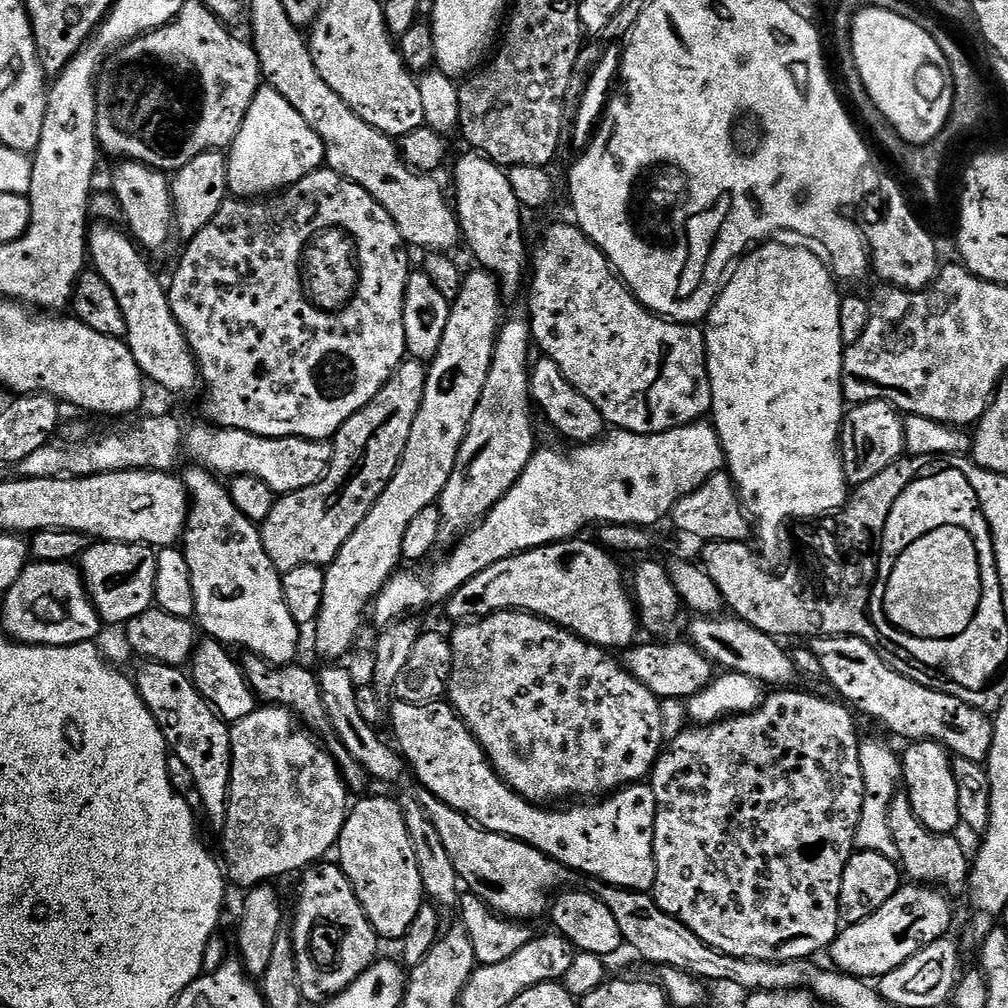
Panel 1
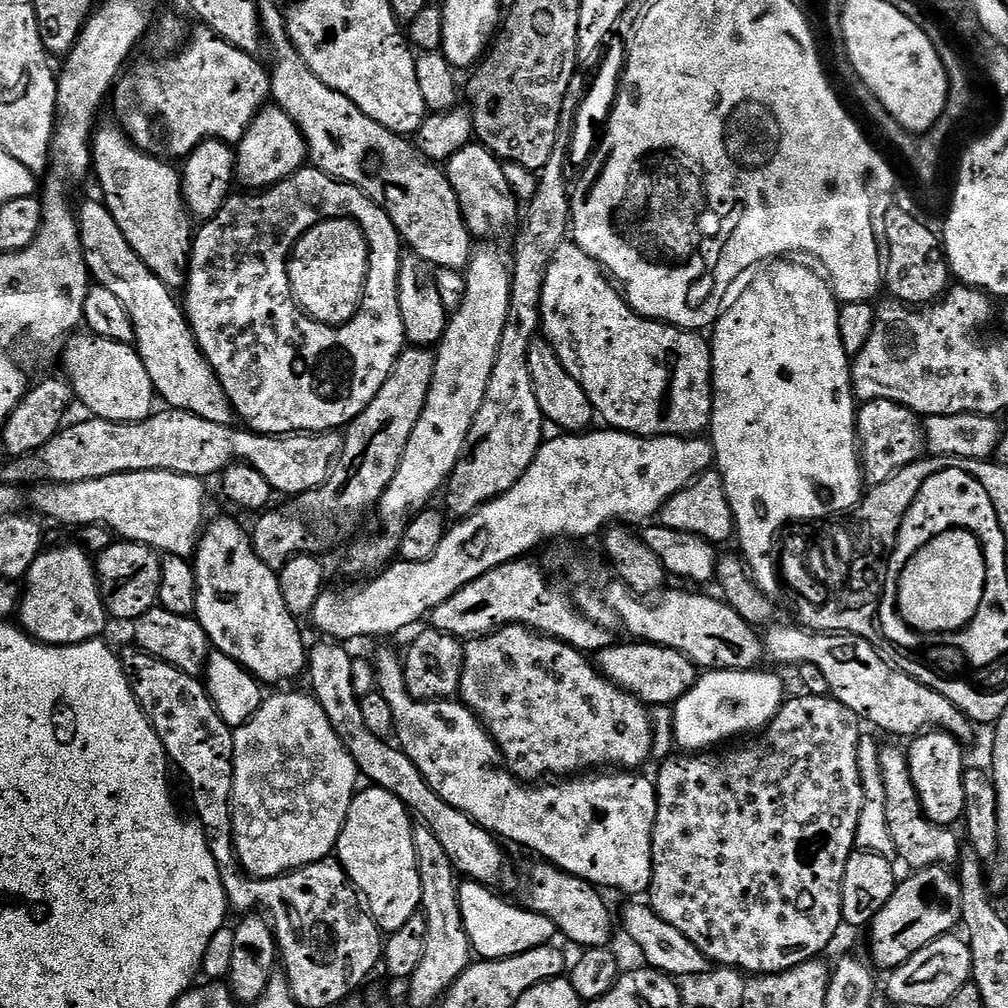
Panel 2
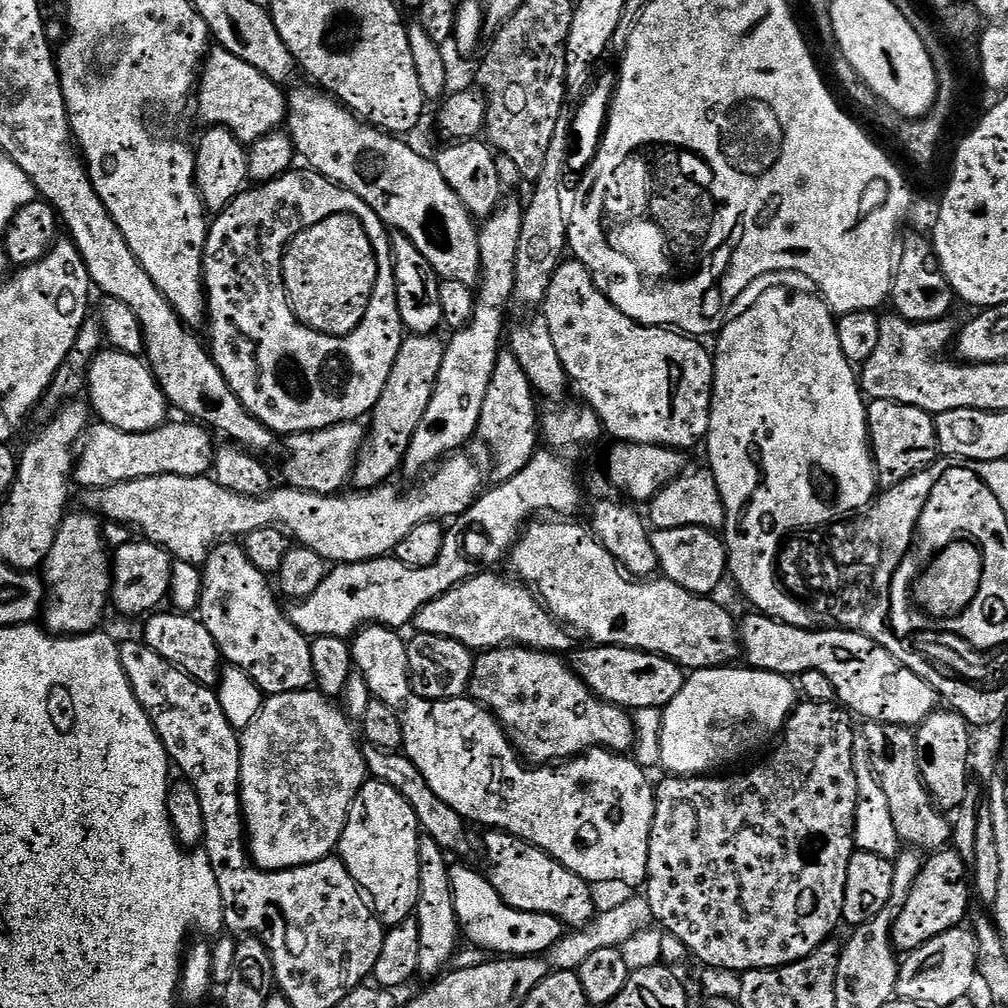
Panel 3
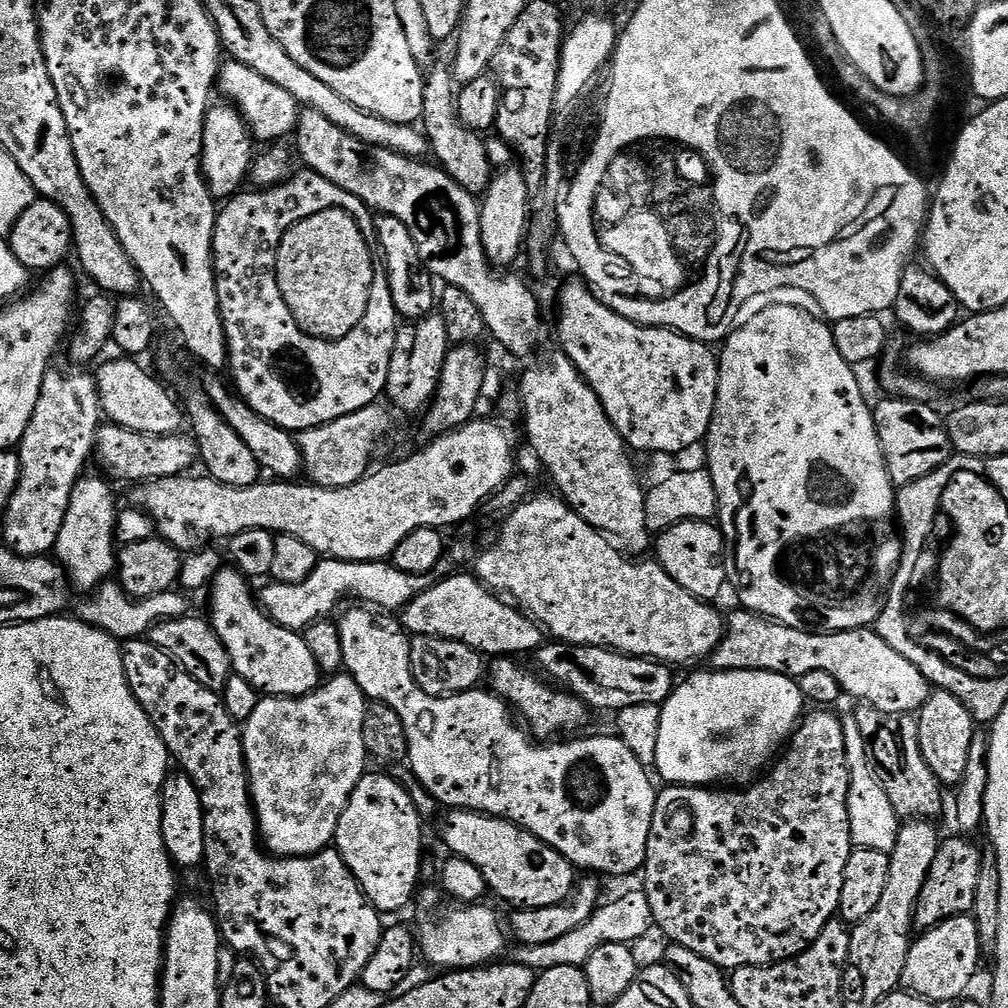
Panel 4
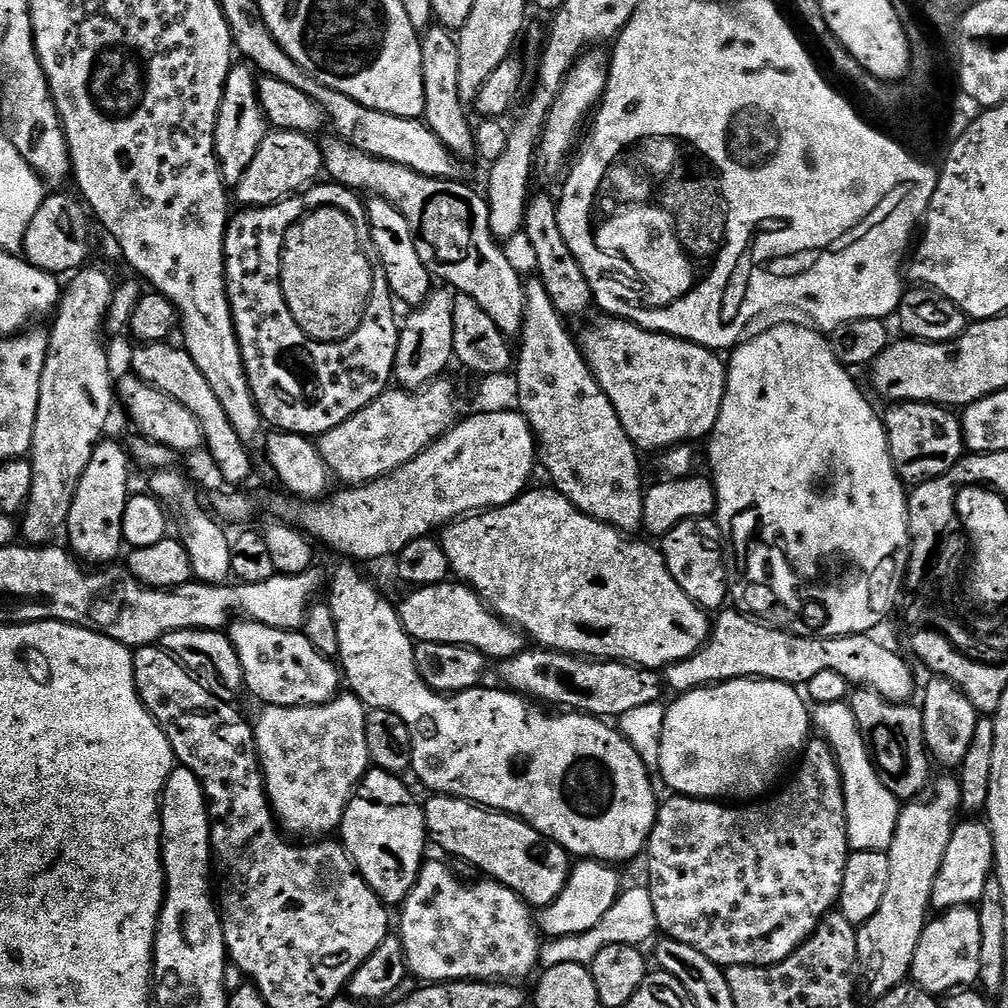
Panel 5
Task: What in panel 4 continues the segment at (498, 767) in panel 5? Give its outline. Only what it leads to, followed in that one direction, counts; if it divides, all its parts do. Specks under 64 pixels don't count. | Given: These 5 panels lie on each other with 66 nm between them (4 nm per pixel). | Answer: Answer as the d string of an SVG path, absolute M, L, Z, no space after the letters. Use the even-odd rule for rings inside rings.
M352 606L352 609L344 617L339 617L338 623L342 634L342 658L344 659L343 671L352 676L354 682L358 682L358 686L369 701L390 706L390 710L394 710L394 714L398 714L398 718L402 718L402 726L406 726L406 738L408 739L407 767L419 778L421 786L432 795L437 805L444 807L445 804L445 809L448 810L465 808L471 812L485 812L487 816L497 816L512 824L517 824L519 828L525 828L530 834L537 836L543 844L549 844L554 850L558 850L558 854L566 857L573 868L577 870L585 868L588 871L585 873L596 874L592 872L601 872L604 876L628 876L631 872L639 873L644 867L646 846L650 838L650 826L654 818L658 788L657 785L652 785L652 780L648 777L650 775L649 769L644 768L642 762L638 762L638 758L634 758L634 754L630 754L630 746L626 746L626 742L622 742L619 735L616 734L611 734L612 736L588 736L585 740L564 738L559 742L537 742L517 723L512 709L499 696L488 690L485 692L473 690L457 696L426 694L426 690L422 690L418 686L412 673L412 663L410 662L412 641L409 633L404 631L403 623L397 617L395 620L392 616L395 615L384 610L373 610L368 606Z

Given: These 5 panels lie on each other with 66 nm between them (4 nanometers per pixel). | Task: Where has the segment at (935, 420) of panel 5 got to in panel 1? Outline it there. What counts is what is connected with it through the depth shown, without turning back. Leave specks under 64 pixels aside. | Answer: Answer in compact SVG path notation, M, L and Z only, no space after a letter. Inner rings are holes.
M885 400L849 407L838 443L849 485L857 486L868 482L870 478L877 477L882 470L894 465L905 455L904 416L894 405L887 404Z

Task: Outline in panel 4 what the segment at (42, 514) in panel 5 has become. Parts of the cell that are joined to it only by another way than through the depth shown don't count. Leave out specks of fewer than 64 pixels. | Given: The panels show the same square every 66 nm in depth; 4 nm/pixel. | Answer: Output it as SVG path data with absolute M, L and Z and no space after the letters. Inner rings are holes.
M88 370L56 371L46 374L38 406L34 406L34 418L30 418L30 426L26 426L26 434L20 439L22 478L14 498L2 512L3 543L20 556L48 556L55 549L66 506L70 506L70 494L85 475L84 463L93 459L96 434L102 427L97 377Z

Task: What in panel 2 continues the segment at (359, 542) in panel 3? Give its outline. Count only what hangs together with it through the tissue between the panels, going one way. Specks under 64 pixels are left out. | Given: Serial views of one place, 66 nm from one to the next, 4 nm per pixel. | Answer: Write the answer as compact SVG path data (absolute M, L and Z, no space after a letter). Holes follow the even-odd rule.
M123 472L110 474L106 478L90 478L86 482L45 483L33 494L32 504L41 517L53 516L60 524L104 524L120 540L145 544L161 554L188 558L195 553L196 545L200 543L200 534L206 527L204 507L208 504L208 496L204 493L204 484L201 477L183 476L177 472Z

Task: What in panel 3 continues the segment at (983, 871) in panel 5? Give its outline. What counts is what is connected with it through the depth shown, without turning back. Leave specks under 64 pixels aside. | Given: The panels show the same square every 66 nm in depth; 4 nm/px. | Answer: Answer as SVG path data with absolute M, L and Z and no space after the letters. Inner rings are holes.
M937 850L925 859L924 868L918 874L904 907L899 909L892 924L892 943L900 954L918 950L926 942L938 938L943 932L963 925L964 915L968 912L968 892L970 896L970 868L955 850Z

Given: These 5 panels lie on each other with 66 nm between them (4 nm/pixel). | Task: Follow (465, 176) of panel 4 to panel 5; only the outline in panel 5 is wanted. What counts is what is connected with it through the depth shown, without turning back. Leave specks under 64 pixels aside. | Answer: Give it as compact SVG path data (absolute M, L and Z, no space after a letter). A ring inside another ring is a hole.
M432 26L420 36L420 49L422 50L422 78L424 79L424 97L426 106L424 107L423 121L434 134L450 149L457 158L470 158L476 156L476 133L473 121L468 121L468 116L464 113L466 101L458 94L458 46L459 39L449 29L439 26Z

